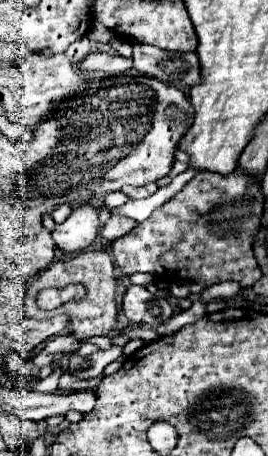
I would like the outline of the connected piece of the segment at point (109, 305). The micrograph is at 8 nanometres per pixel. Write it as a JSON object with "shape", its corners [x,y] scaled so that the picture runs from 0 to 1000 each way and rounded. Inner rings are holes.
{"shape":[[[325,548],[302,553],[272,566],[250,570],[205,570],[175,592],[160,592],[153,601],[138,601],[108,627],[101,627],[101,654],[93,654],[93,689],[108,697],[131,702],[160,702],[160,697],[198,697],[198,693],[250,693],[257,711],[250,711],[250,728],[265,737],[280,737],[295,750],[317,750],[340,737],[384,737],[407,732],[414,724],[429,724],[437,715],[437,667],[429,667],[429,596],[422,596],[422,570],[399,553],[377,548]],[[257,623],[310,623],[325,636],[317,658],[302,662],[257,662],[235,667],[228,675],[198,680],[198,684],[160,684],[138,675],[131,654],[138,640],[160,632],[228,632],[228,627],[257,627]]]}

